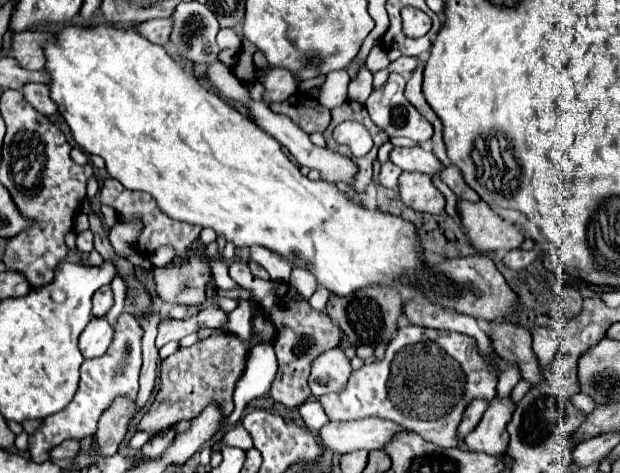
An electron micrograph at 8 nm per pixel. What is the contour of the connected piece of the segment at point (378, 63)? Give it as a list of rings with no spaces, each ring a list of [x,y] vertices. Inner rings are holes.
[[[375,46],[375,48],[371,50],[365,66],[367,66],[367,70],[373,72],[373,74],[379,72],[379,70],[383,70],[383,68],[387,68],[387,66],[389,66],[389,60],[387,60],[385,48],[383,48],[383,46]]]

